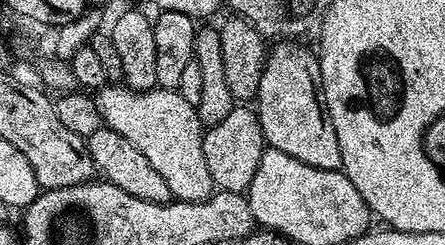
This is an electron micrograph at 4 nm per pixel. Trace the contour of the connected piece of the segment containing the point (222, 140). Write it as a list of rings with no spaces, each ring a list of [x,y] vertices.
[[[235,104],[225,120],[206,127],[203,135],[205,164],[209,164],[211,181],[220,190],[238,194],[247,191],[253,176],[257,176],[257,164],[261,164],[264,149],[258,113],[247,104]]]

